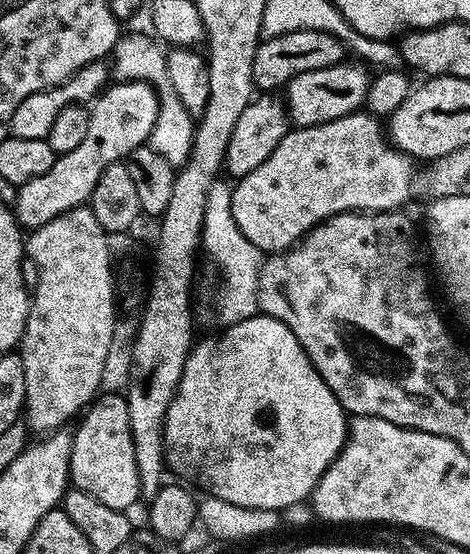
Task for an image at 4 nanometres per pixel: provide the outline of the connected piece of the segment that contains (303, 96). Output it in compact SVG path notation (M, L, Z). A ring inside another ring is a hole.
M349 63L328 69L312 69L292 77L285 84L286 114L294 127L311 127L317 123L336 121L345 115L355 114L365 104L371 72L366 72L358 63Z

